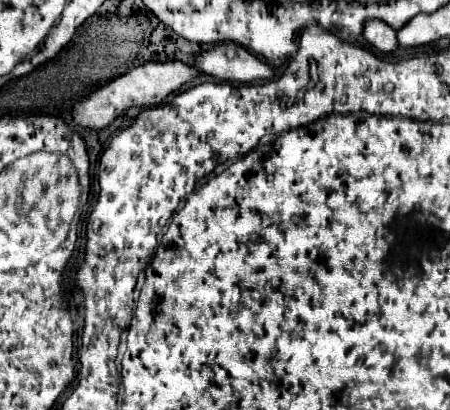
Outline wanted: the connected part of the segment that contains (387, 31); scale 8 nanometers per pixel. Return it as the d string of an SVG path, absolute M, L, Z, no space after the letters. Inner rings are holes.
M366 21L364 37L368 43L372 43L376 49L380 49L384 53L398 49L396 31L390 25L386 25L384 21Z

